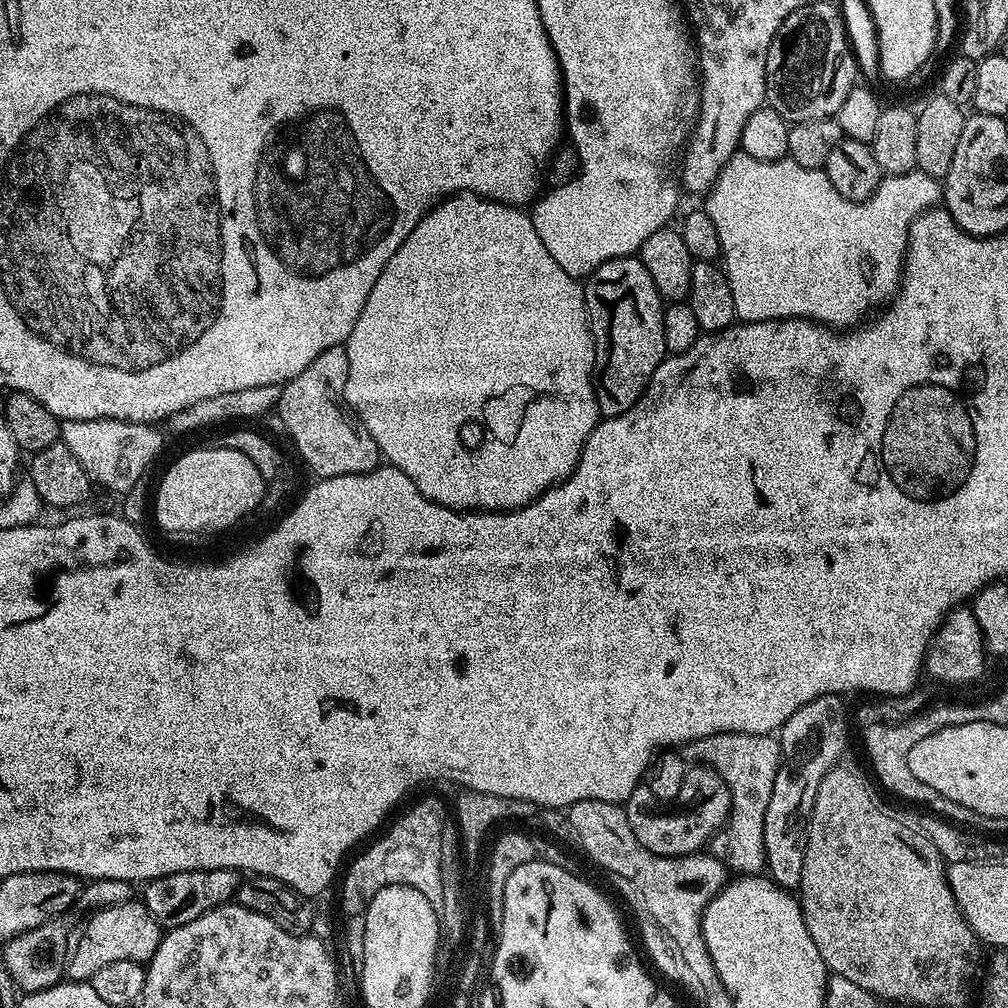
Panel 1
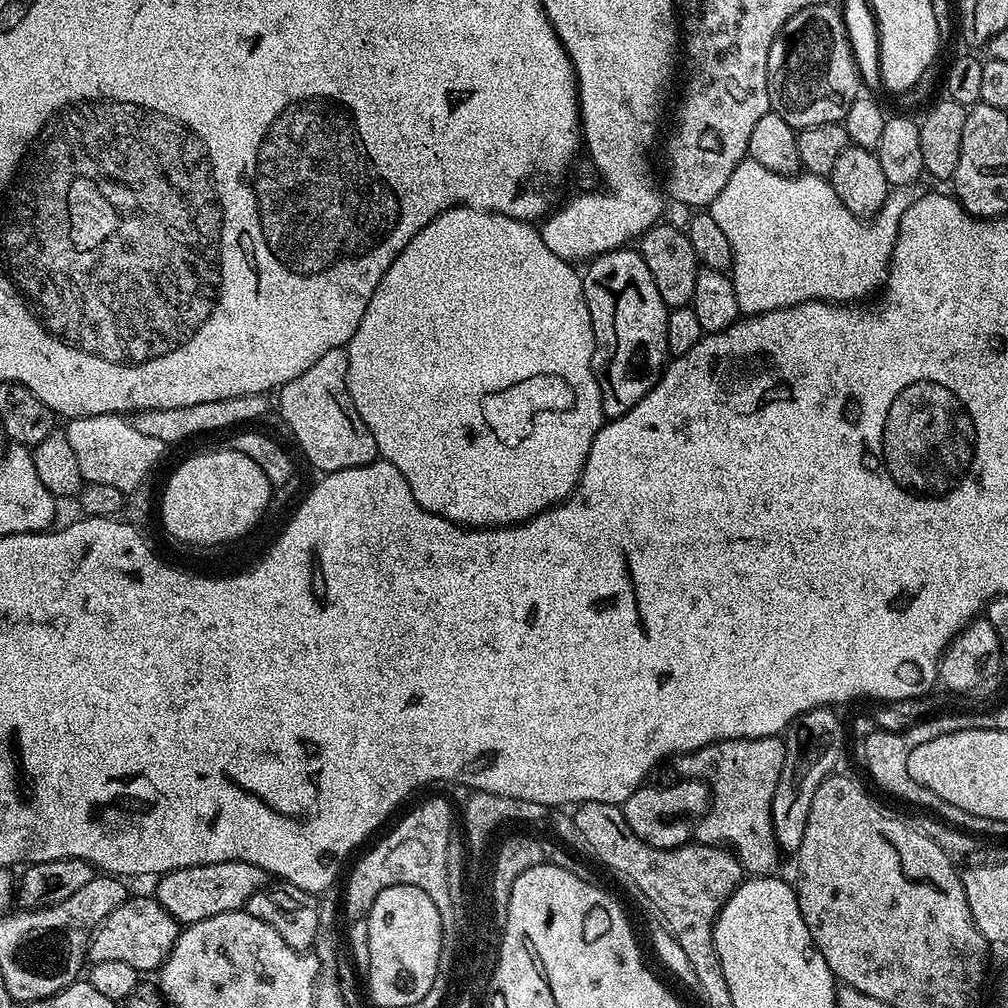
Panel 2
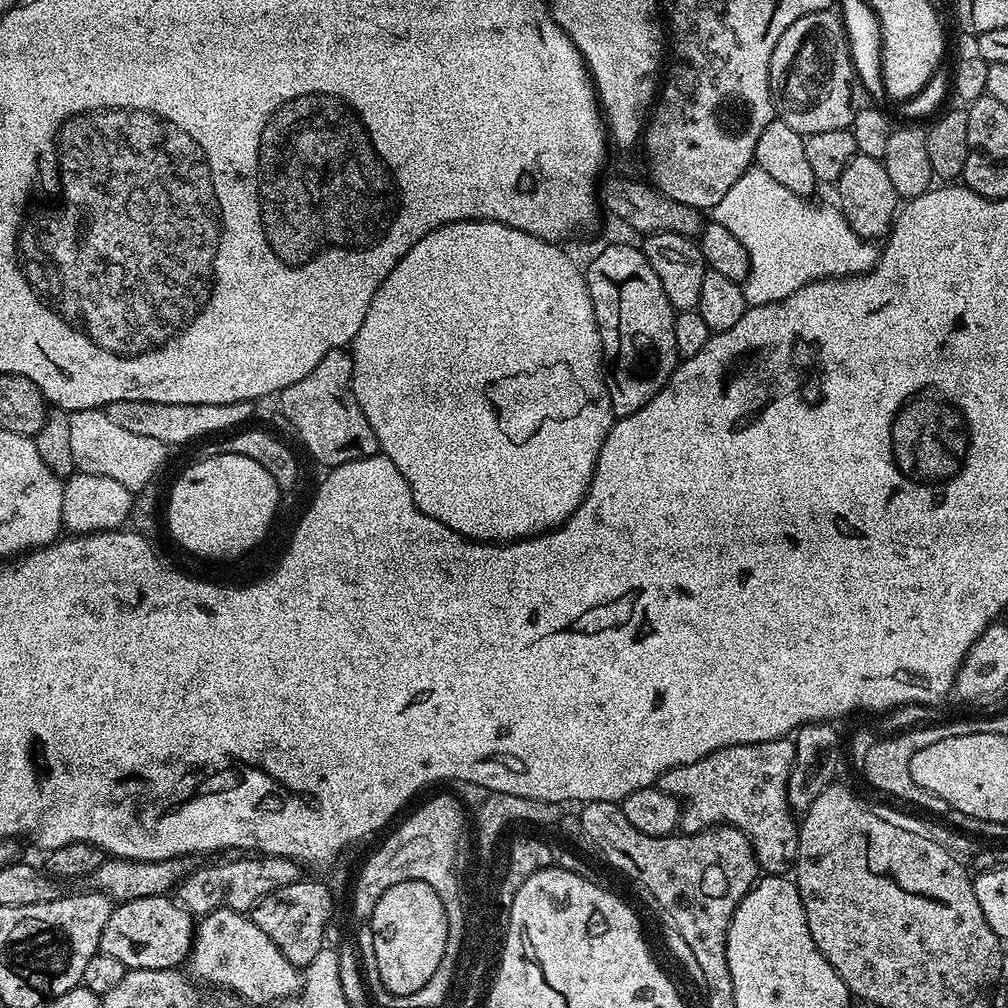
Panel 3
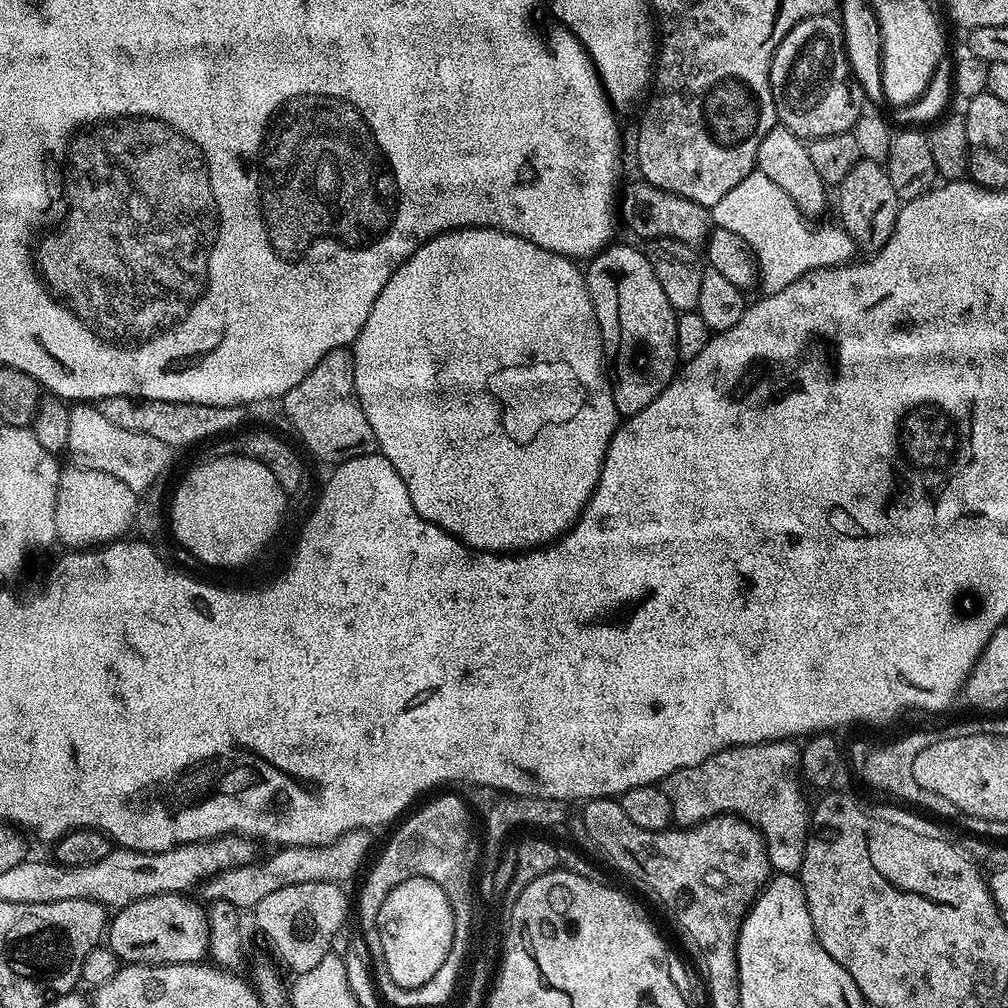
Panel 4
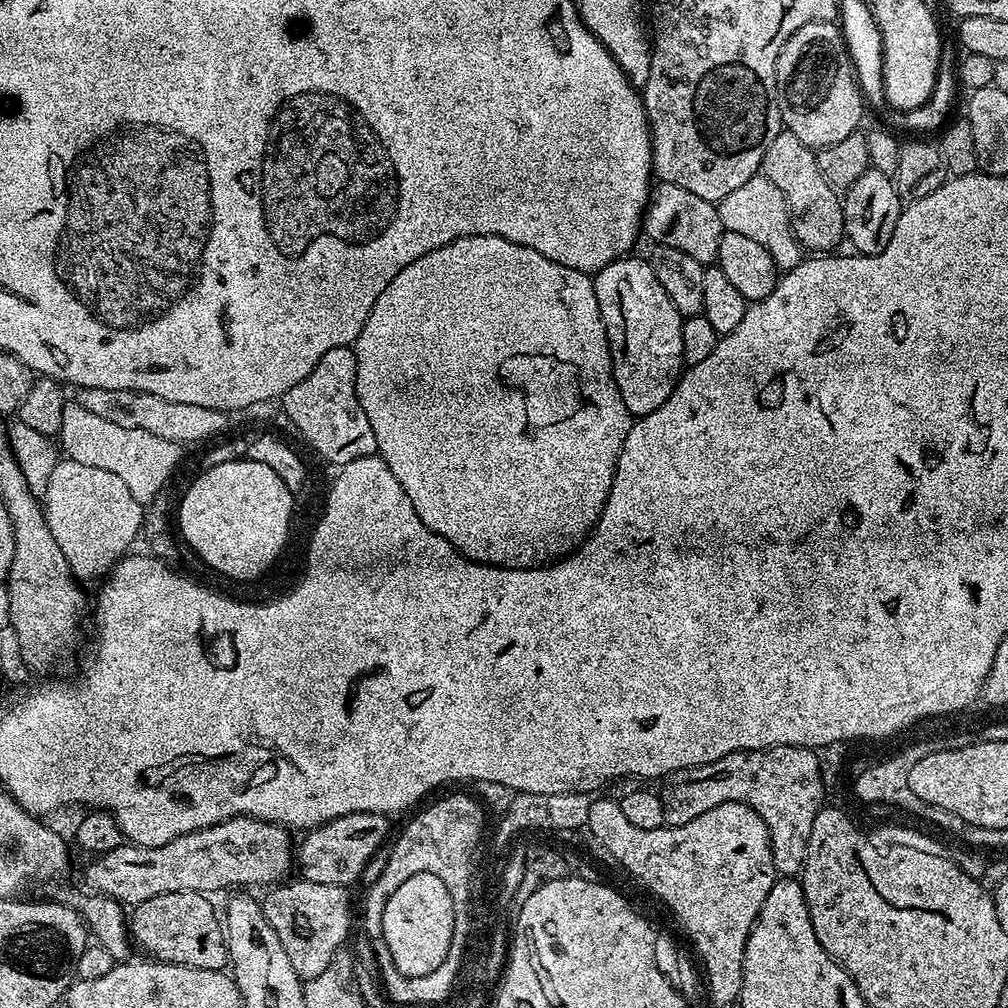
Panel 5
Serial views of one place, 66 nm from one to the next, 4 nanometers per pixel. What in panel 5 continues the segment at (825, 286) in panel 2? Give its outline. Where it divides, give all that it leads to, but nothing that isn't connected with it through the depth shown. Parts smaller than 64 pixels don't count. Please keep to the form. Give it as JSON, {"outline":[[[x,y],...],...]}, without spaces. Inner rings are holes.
{"outline":[[[764,175],[752,176],[750,182],[726,194],[726,198],[719,200],[718,207],[725,229],[734,234],[746,234],[746,238],[754,238],[754,242],[766,246],[777,269],[787,270],[800,263],[802,249],[792,232],[792,220],[788,217],[782,190],[778,190],[778,186],[774,186],[774,182],[770,182]]]}

